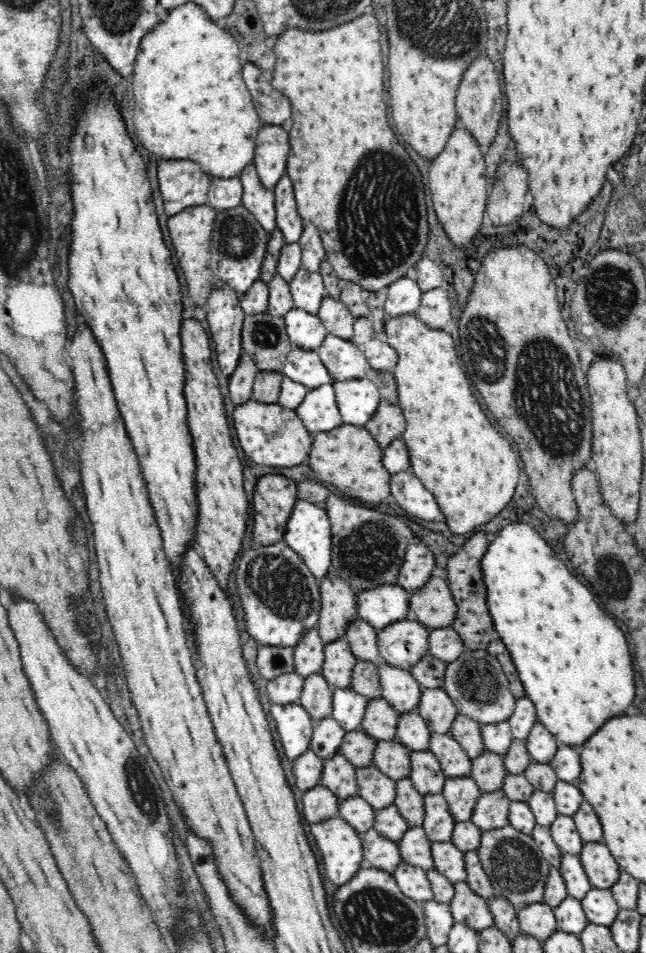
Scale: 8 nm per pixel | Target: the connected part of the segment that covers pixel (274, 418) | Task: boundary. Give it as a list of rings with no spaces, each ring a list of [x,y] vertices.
[[[251,398],[244,404],[236,406],[232,418],[240,446],[256,464],[294,468],[298,464],[306,463],[313,437],[294,410],[279,403],[262,403]]]

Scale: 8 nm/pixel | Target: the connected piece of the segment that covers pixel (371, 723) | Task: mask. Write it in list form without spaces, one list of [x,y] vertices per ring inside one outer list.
[[[384,697],[368,699],[361,728],[377,740],[396,740],[399,714]]]

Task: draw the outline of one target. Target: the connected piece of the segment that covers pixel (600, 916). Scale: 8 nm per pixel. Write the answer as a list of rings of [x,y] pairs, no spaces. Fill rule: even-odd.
[[[592,888],[588,895],[581,901],[585,915],[589,922],[612,926],[612,922],[618,916],[618,904],[612,895],[611,890]]]

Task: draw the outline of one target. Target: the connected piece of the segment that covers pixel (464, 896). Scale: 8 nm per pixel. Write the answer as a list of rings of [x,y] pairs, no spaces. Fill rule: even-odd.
[[[456,882],[452,885],[455,896],[449,906],[454,922],[466,924],[477,931],[495,926],[489,904],[483,897],[477,896],[467,882]]]

